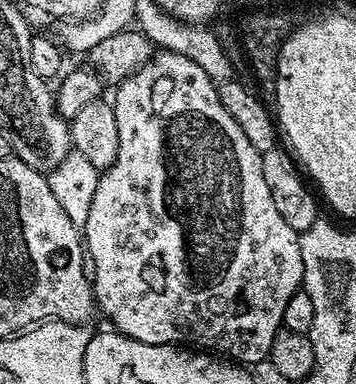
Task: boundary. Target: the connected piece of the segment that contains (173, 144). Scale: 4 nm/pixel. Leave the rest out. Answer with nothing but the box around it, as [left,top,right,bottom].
[83,50,303,366]

